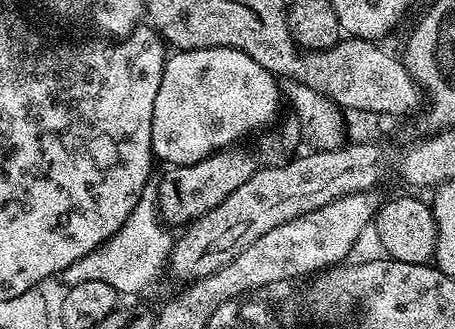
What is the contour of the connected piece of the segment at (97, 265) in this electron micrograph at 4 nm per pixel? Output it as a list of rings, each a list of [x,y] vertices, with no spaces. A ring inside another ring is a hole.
[[[148,184],[139,195],[134,209],[131,210],[118,233],[109,238],[103,245],[96,247],[86,257],[67,267],[62,273],[65,286],[81,284],[82,281],[105,281],[117,294],[134,295],[148,288],[167,264],[174,246],[174,237],[161,221],[158,207],[158,188]]]

